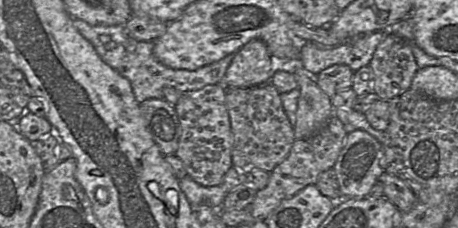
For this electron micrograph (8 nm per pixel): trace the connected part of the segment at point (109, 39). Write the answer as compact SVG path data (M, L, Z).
M73 18L73 24L81 35L93 45L100 58L130 81L138 103L152 98L163 99L162 91L164 87L172 87L184 93L201 89L207 85L223 84L223 77L234 58L234 54L229 54L219 61L193 71L173 69L156 59L153 54L153 42L137 41L131 38L124 25L90 25L77 18Z

